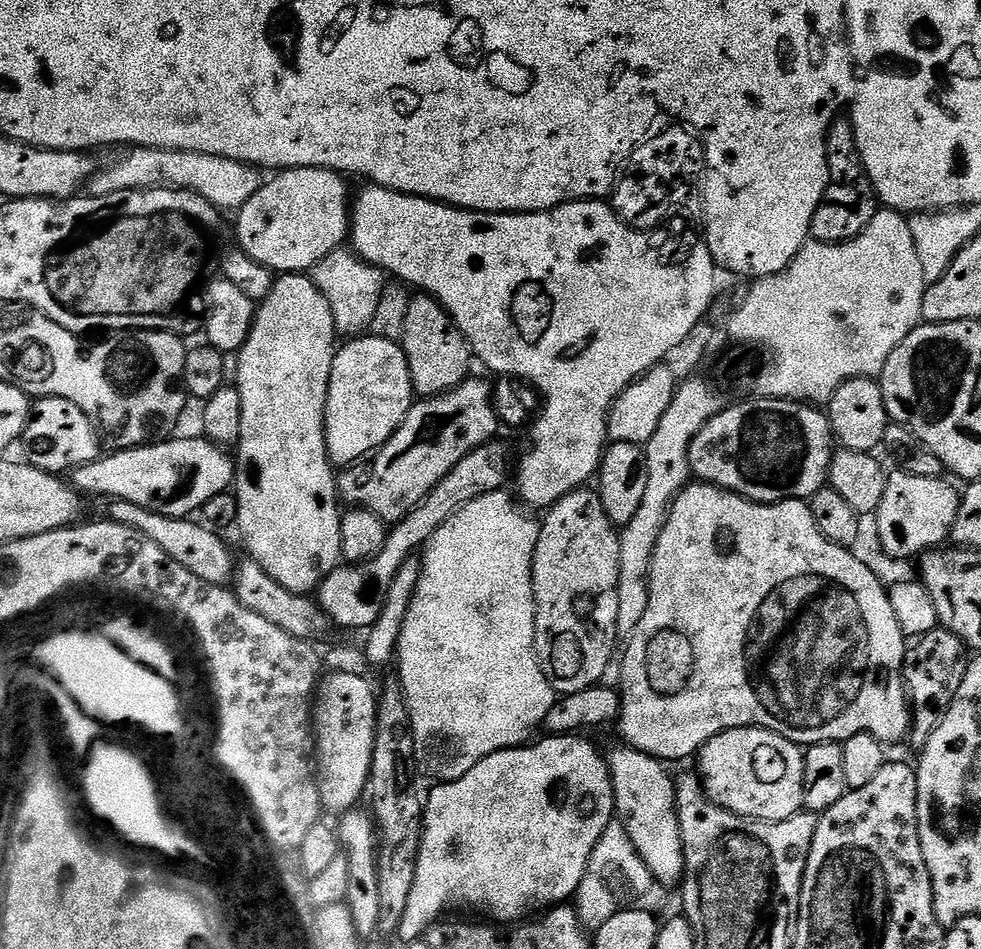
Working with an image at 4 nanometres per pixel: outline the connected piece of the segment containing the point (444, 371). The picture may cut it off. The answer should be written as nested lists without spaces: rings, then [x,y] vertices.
[[[416,294],[406,312],[402,347],[412,375],[412,390],[417,397],[441,396],[469,379],[470,349],[464,335],[450,318],[448,311],[433,296]]]

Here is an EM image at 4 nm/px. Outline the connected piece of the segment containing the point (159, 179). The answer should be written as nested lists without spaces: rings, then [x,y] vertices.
[[[135,146],[121,152],[124,152],[121,156],[114,157],[109,164],[91,173],[86,184],[91,195],[108,196],[111,192],[125,192],[135,188],[184,188],[206,198],[206,202],[221,210],[239,210],[246,202],[250,202],[250,198],[254,198],[254,194],[258,194],[262,183],[261,173],[253,165],[214,154]]]

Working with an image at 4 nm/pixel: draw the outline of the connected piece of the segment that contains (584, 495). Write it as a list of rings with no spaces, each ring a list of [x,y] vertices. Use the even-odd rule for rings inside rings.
[[[587,487],[577,488],[575,492],[563,496],[557,504],[547,509],[545,520],[540,524],[538,546],[534,550],[532,563],[532,585],[534,586],[534,602],[536,603],[536,657],[542,666],[542,674],[546,674],[546,682],[550,682],[553,692],[561,697],[578,694],[578,690],[592,688],[605,679],[608,667],[612,664],[612,643],[618,637],[618,566],[620,565],[620,534],[617,525],[606,518],[606,510],[602,510],[599,491],[588,492]]]

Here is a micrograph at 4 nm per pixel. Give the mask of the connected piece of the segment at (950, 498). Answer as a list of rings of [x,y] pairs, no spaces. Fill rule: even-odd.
[[[892,470],[887,473],[887,477],[888,481],[886,482],[886,490],[882,494],[882,502],[874,513],[876,536],[880,539],[881,550],[896,560],[908,560],[911,556],[916,558],[929,550],[939,549],[943,545],[940,543],[951,537],[952,527],[958,518],[961,493],[955,492],[947,484],[947,479],[938,476],[918,478],[918,474],[906,474],[899,470]]]

